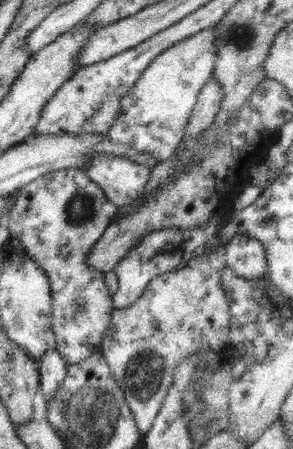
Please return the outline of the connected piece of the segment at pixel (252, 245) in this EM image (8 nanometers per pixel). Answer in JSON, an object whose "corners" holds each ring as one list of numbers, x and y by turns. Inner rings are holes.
{"corners":[[237,235,224,246,226,266,239,277,250,280,263,277,267,269,267,254,263,244,248,235]]}

